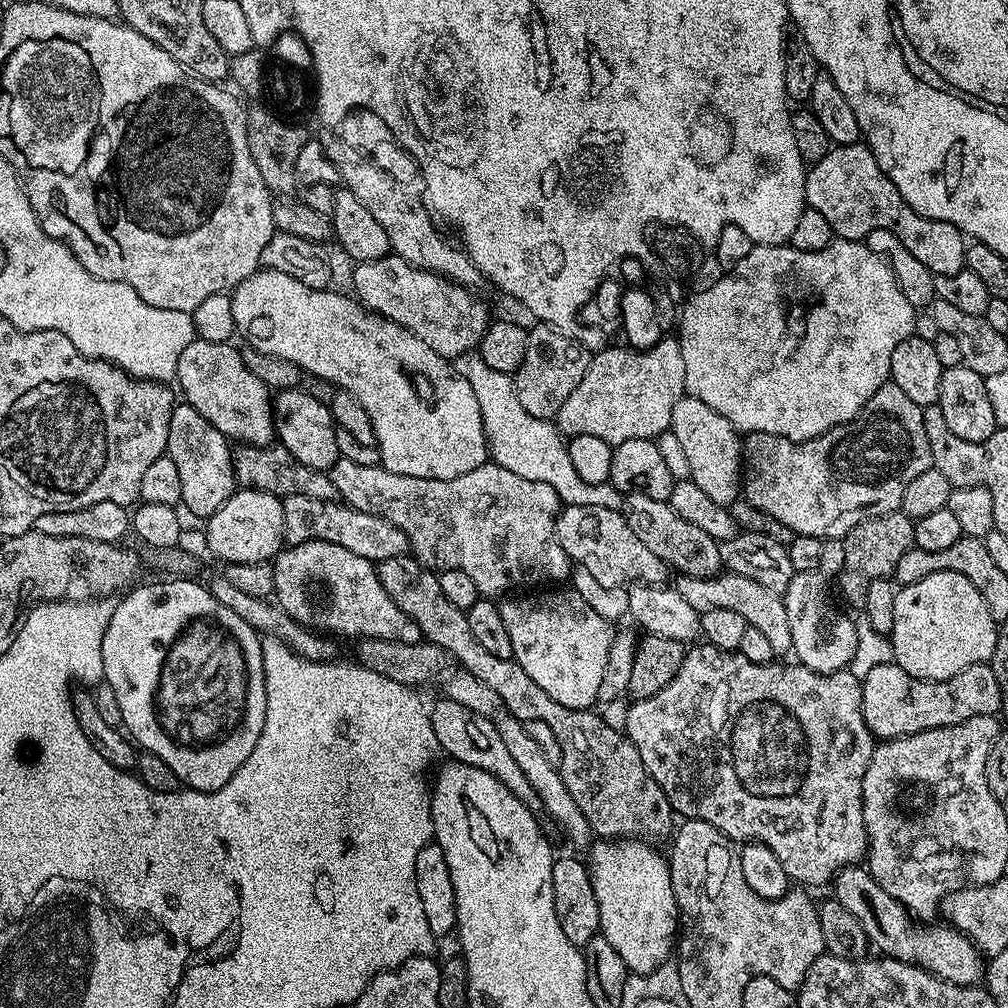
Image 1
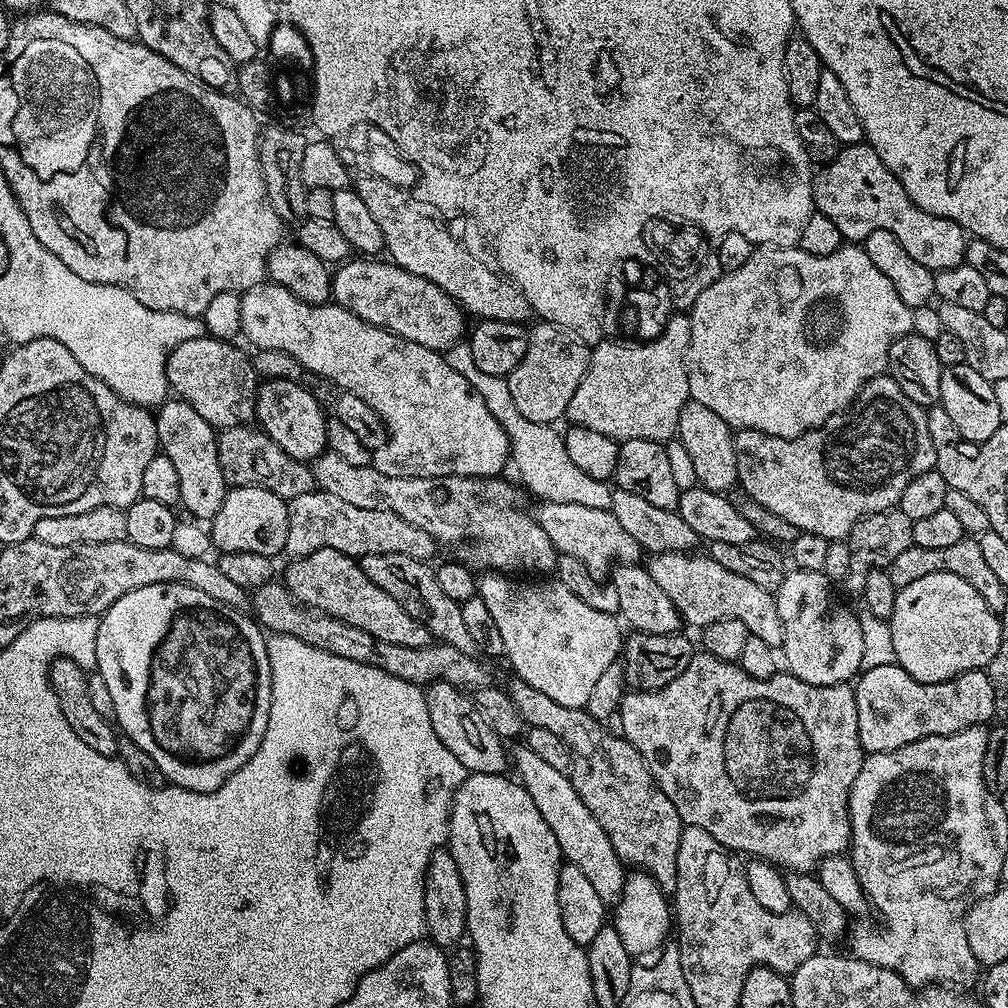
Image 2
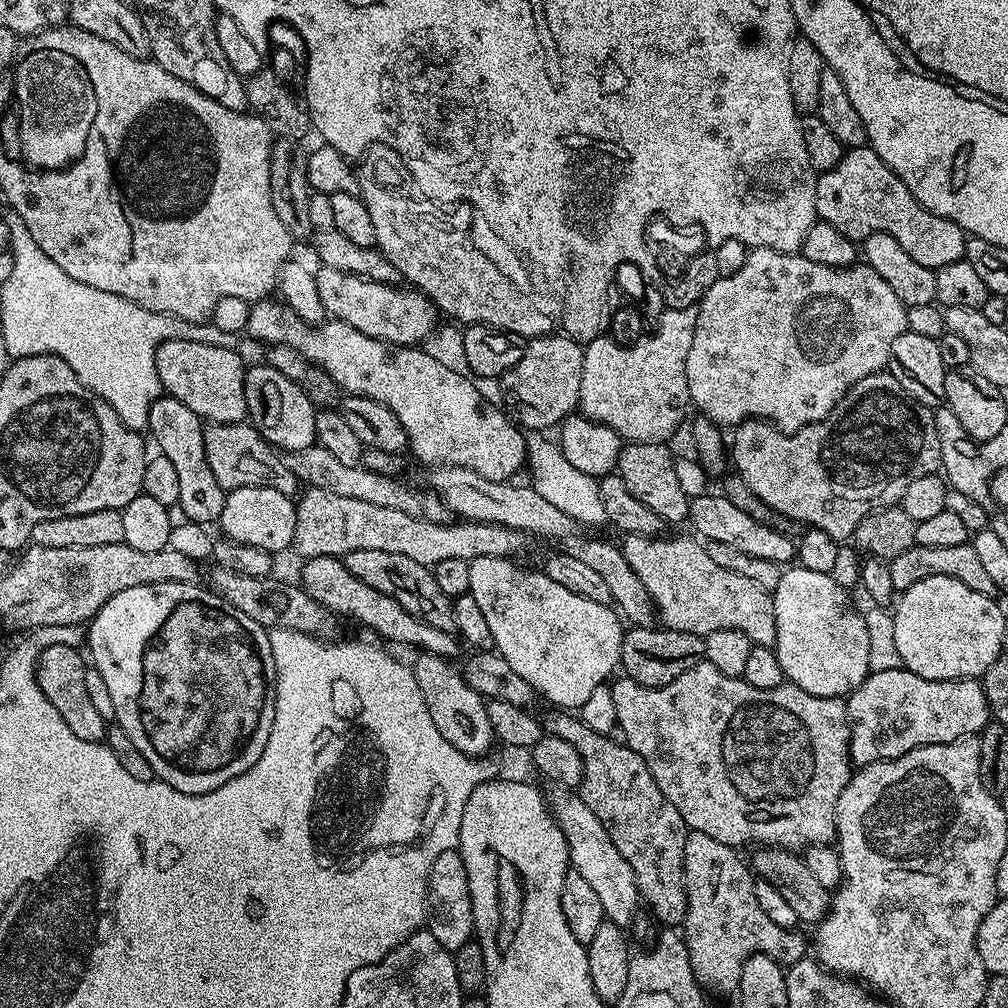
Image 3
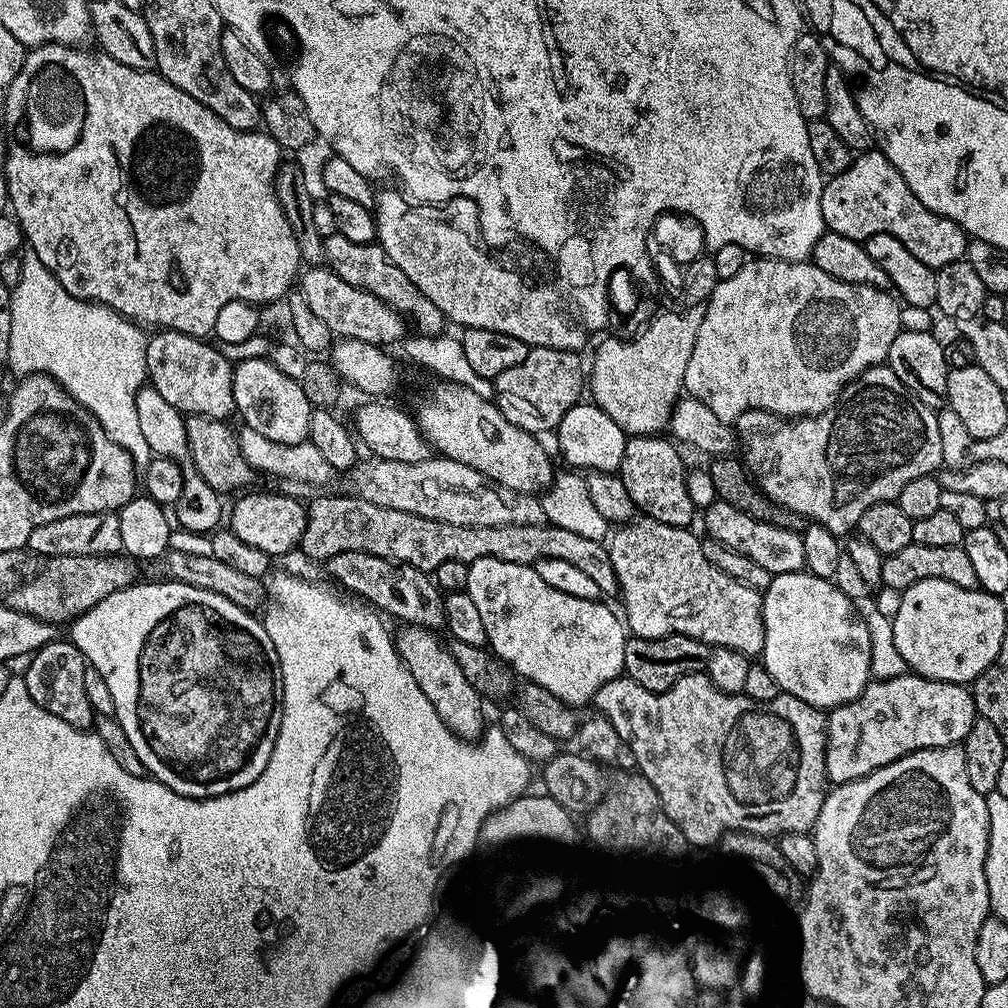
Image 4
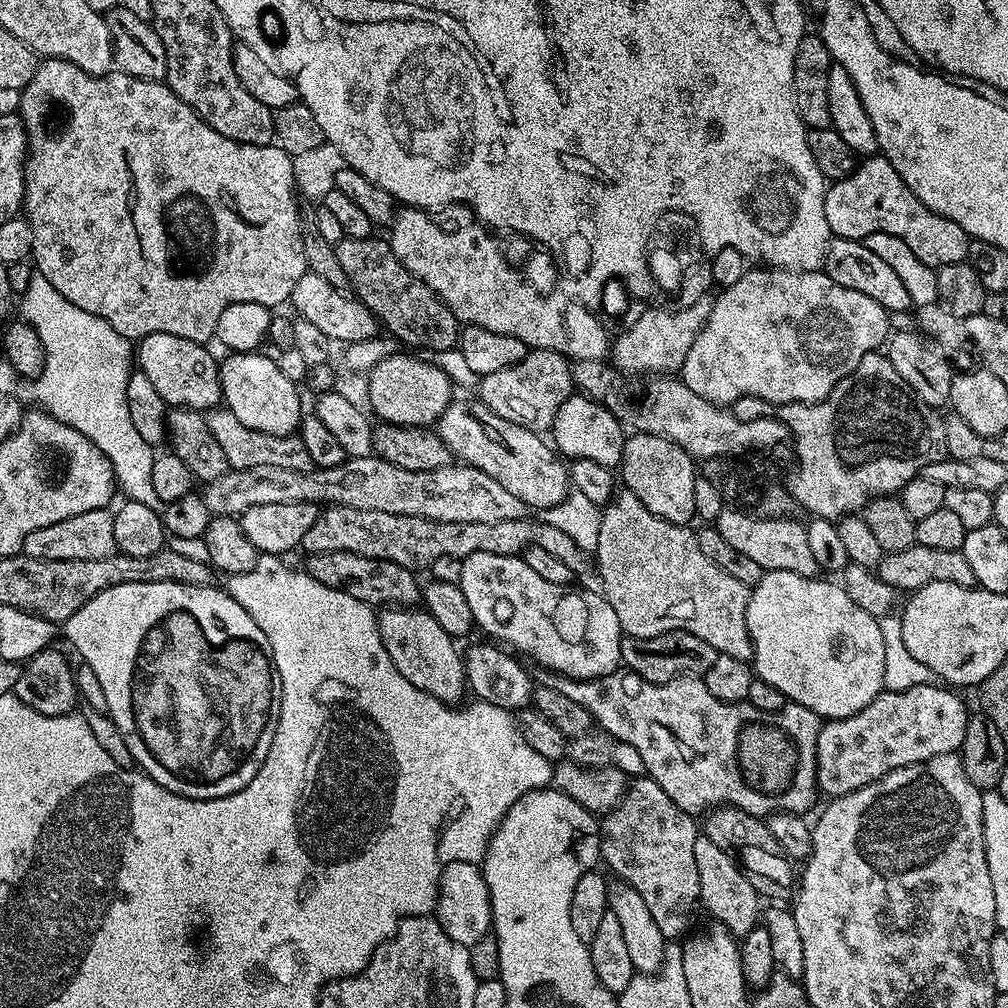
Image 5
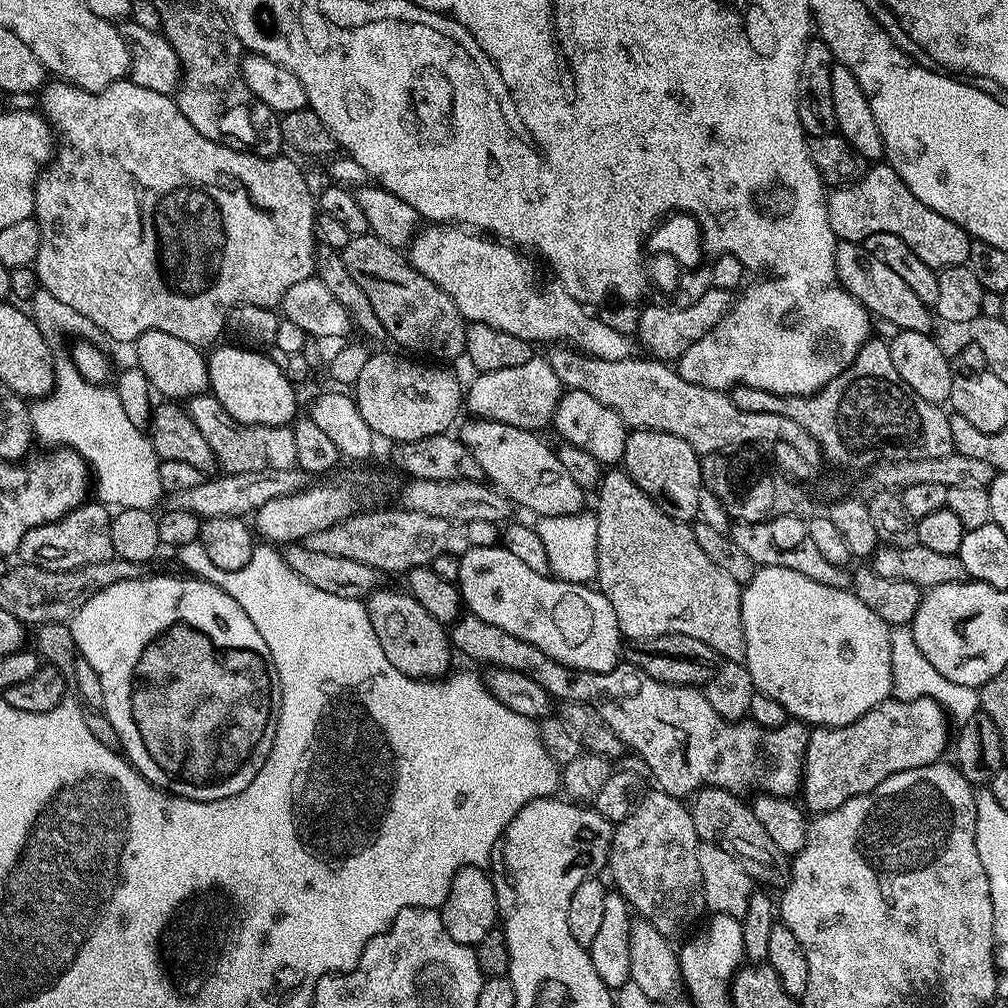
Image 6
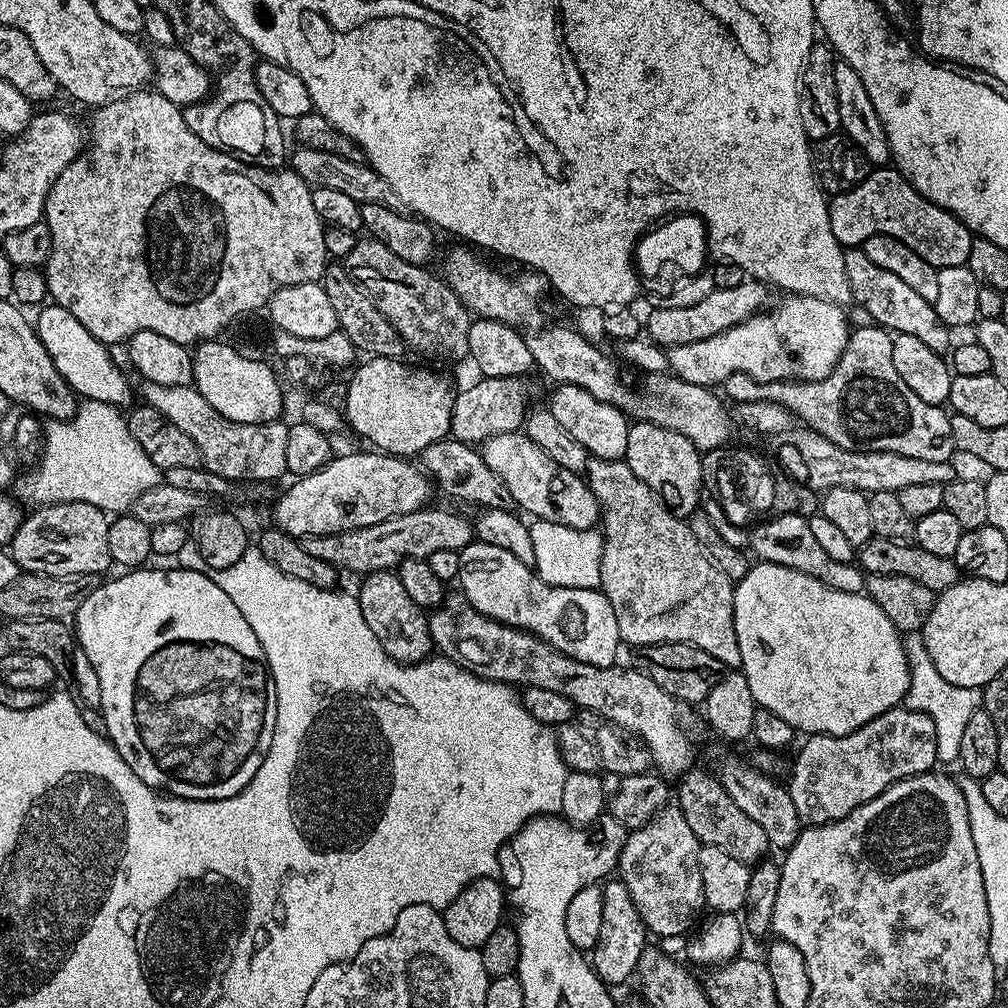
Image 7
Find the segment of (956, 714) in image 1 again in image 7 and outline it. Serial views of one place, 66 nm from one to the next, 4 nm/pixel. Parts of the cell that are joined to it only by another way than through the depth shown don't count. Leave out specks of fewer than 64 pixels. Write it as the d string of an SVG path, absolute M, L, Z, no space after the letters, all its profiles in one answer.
M897 706L878 714L866 726L841 736L813 736L800 748L796 761L792 764L792 777L786 780L790 798L794 798L794 810L798 810L801 825L815 826L828 824L832 820L841 820L858 806L870 802L870 798L878 798L882 790L886 790L894 782L917 776L923 772L933 771L937 767L936 735L934 722L921 712L915 712L903 706Z

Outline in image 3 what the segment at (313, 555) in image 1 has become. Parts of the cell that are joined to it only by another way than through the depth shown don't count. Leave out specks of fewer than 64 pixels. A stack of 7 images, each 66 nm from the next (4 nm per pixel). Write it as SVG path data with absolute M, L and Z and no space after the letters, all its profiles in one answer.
M319 556L313 560L304 560L302 566L304 569L300 572L301 581L299 580L299 583L304 591L310 594L310 598L314 598L314 602L318 602L337 617L345 616L348 620L357 620L362 627L377 632L384 640L389 640L389 642L384 641L389 645L409 644L410 647L416 648L415 650L433 652L434 655L442 656L449 662L457 659L455 656L459 654L460 648L462 649L462 644L456 632L438 630L434 626L414 618L414 614L410 614L406 610L402 610L402 606L398 606L398 602L393 596L382 594L378 590L374 590L374 586L366 586L366 582L354 578L354 574L350 574L350 570L346 570L341 557Z

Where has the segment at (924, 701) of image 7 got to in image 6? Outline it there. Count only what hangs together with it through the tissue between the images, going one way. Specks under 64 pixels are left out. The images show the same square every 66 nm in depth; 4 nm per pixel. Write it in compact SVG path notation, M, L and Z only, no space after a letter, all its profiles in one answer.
M897 624L890 631L890 666L892 667L892 696L898 700L917 700L930 698L944 707L948 719L959 726L970 722L974 714L981 711L980 689L962 686L958 682L950 682L943 674L938 674L922 650L918 650L918 642L914 642L914 634L907 624Z

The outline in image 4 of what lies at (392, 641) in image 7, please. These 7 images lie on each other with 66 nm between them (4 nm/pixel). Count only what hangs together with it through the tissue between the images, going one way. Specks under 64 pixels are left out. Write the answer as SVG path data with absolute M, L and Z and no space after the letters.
M405 623L400 629L395 629L394 643L418 690L422 690L422 694L430 698L430 706L438 710L438 718L442 718L442 722L446 722L448 729L456 736L464 739L479 737L486 727L484 712L480 709L482 698L476 693L474 686L470 686L462 666L454 662L454 654L450 654L445 641L440 641L436 636L439 635L431 628Z

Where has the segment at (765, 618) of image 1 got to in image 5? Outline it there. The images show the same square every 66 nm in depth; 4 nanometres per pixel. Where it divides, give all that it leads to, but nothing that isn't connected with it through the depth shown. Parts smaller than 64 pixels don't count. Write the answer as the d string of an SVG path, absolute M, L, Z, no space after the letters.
M617 491L603 505L594 568L600 571L599 587L604 599L614 606L624 636L650 638L663 632L689 632L694 638L702 638L702 642L714 646L721 656L751 661L752 639L746 626L749 585L738 582L738 578L730 578L726 570L714 566L714 562L702 554L702 546L698 546L696 532L691 527L671 524L650 514L630 491Z

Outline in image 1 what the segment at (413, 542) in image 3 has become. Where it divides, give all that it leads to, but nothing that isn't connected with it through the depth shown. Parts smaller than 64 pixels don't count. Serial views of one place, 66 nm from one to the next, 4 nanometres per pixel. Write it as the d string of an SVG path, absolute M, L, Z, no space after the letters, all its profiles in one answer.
M286 496L283 501L282 530L285 545L291 546L311 540L334 542L334 546L346 546L346 550L354 550L354 554L373 562L403 556L409 551L406 534L402 534L398 526L394 526L382 516L349 508L347 504L336 500Z

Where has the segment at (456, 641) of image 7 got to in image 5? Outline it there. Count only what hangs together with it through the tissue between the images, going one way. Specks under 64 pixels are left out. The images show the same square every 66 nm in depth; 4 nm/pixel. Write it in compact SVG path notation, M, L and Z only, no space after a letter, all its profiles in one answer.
M540 670L535 673L534 680L539 687L558 690L558 694L566 694L566 698L578 702L578 706L586 706L586 710L592 714L593 721L603 731L609 732L615 740L630 742L630 746L634 746L634 750L638 750L638 754L642 754L643 771L645 773L649 772L652 775L653 782L668 795L665 796L667 803L675 806L679 811L681 808L682 811L689 812L692 816L698 815L697 817L699 817L717 806L731 805L733 808L746 810L746 814L751 816L767 818L773 812L807 813L807 808L815 802L816 796L818 797L818 789L816 787L816 751L818 750L818 734L822 727L822 717L814 714L814 710L806 710L806 706L788 702L785 703L782 710L767 712L766 710L758 710L758 706L747 702L727 704L718 698L714 698L714 694L710 694L710 690L706 690L703 679L698 676L679 676L678 679L671 680L665 684L652 684L638 674L627 670L614 671L609 676L601 676L599 680L571 680L568 676Z

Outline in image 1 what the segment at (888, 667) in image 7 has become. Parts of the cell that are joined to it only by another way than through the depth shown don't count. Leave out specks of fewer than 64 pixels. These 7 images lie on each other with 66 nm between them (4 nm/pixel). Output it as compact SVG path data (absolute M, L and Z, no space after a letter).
M819 571L798 572L793 575L788 589L784 591L784 605L786 614L790 618L790 634L792 635L792 652L795 659L803 664L805 668L821 672L829 676L832 672L845 671L851 665L854 658L854 646L858 646L858 634L856 633L856 621L850 615L839 612L832 605L832 600L828 597L829 581L821 576Z

